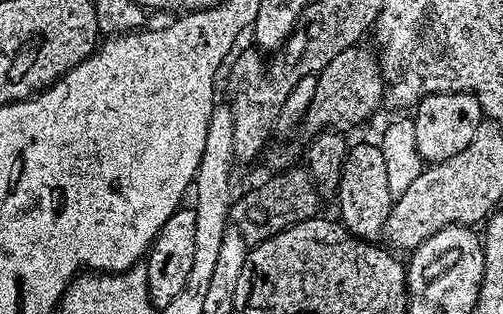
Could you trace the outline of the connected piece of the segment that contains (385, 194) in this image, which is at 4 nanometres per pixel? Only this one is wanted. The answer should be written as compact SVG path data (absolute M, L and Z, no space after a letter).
M377 142L358 143L346 152L342 163L342 176L336 196L338 215L343 227L351 231L358 239L374 241L382 235L388 221L388 213L394 204L392 193L388 189L388 172L384 166L384 153Z

